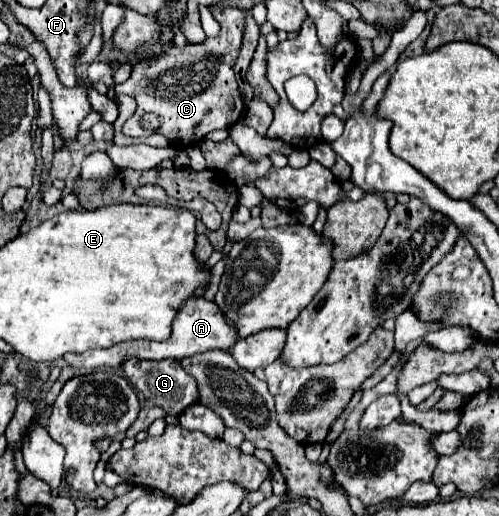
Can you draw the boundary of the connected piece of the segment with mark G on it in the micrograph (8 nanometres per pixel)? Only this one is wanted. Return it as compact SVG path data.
M129 359L129 363L125 363L123 371L125 371L127 379L145 395L145 399L149 399L157 407L163 407L167 411L167 415L177 417L189 405L199 401L199 389L197 389L195 379L189 373L185 373L183 367L173 359L163 359L159 363Z

